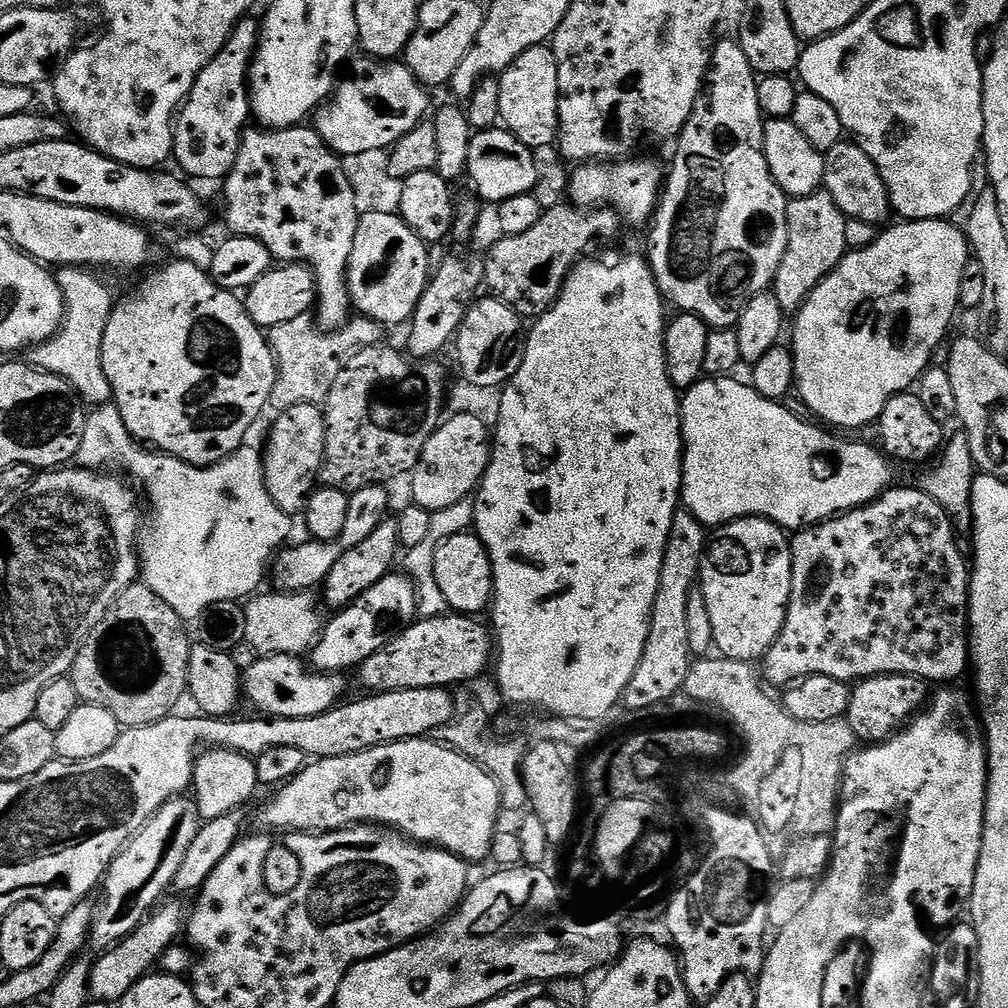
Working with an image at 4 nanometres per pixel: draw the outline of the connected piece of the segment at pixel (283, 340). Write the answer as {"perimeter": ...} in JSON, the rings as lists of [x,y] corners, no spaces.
{"perimeter":[[[311,315],[299,316],[291,322],[282,322],[278,326],[267,329],[268,345],[272,347],[272,352],[276,356],[276,381],[274,390],[268,399],[271,411],[279,414],[290,410],[290,406],[302,406],[303,404],[323,405],[330,394],[330,386],[334,386],[334,378],[362,350],[372,348],[381,343],[381,325],[374,320],[367,318],[352,318],[342,328],[337,328],[334,332],[325,332]]]}

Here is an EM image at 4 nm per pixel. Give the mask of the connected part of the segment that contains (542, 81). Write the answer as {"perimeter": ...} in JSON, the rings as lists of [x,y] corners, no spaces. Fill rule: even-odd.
{"perimeter":[[[539,44],[499,73],[498,90],[499,123],[510,134],[533,150],[548,148],[557,143],[560,134],[560,87],[558,86],[558,62],[548,44]]]}

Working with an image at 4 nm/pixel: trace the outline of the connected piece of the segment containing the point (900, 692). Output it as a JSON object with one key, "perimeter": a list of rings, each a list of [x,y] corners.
{"perimeter":[[[882,674],[861,680],[852,688],[846,722],[857,741],[868,746],[883,744],[927,705],[928,688],[929,681],[910,674]]]}

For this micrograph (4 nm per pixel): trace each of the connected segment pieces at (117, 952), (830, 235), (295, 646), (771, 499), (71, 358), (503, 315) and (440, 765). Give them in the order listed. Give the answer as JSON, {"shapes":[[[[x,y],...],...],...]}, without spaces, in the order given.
{"shapes":[[[[167,904],[153,911],[143,924],[134,929],[131,936],[95,957],[88,983],[92,1000],[120,1001],[142,977],[149,975],[159,965],[165,950],[181,939],[186,928],[186,908],[180,904]]],[[[821,190],[809,196],[793,196],[789,199],[786,210],[786,254],[782,254],[782,262],[770,285],[770,290],[778,298],[785,317],[795,317],[806,298],[840,265],[842,258],[848,255],[848,222],[848,217],[837,206],[829,192]]],[[[311,591],[259,593],[246,605],[246,640],[259,655],[301,655],[309,649],[320,630],[318,608]]],[[[702,378],[693,388],[687,389],[683,393],[680,401],[680,429],[684,435],[684,482],[680,486],[683,507],[698,522],[705,526],[719,526],[728,524],[731,520],[741,520],[747,516],[761,516],[767,520],[772,520],[778,527],[785,530],[799,530],[814,524],[823,524],[826,520],[831,520],[834,516],[850,512],[854,508],[861,508],[870,502],[874,502],[881,494],[893,487],[892,480],[893,461],[879,447],[871,448],[868,444],[851,444],[848,440],[839,440],[827,427],[817,426],[815,423],[807,424],[804,420],[799,420],[788,408],[783,408],[783,403],[767,400],[764,396],[759,396],[751,383],[744,384],[737,378]]],[[[71,266],[59,269],[58,279],[64,295],[64,322],[55,336],[49,338],[44,344],[36,345],[26,356],[27,363],[32,367],[60,376],[65,380],[77,397],[88,406],[99,406],[112,400],[110,378],[106,378],[106,370],[102,370],[102,338],[106,334],[106,322],[114,307],[114,295],[112,296],[111,290],[95,275],[99,276],[95,271]]],[[[495,298],[477,299],[464,313],[464,320],[454,337],[456,360],[468,384],[476,388],[496,388],[507,385],[522,366],[526,324],[509,304]]],[[[432,738],[419,740],[395,740],[358,754],[342,758],[313,759],[305,763],[303,770],[279,789],[269,804],[260,808],[261,829],[284,828],[294,832],[337,832],[339,828],[351,828],[354,824],[387,826],[401,836],[425,846],[444,848],[465,862],[489,859],[488,851],[494,834],[498,831],[496,815],[501,815],[500,786],[489,775],[462,753],[444,742]]]]}

